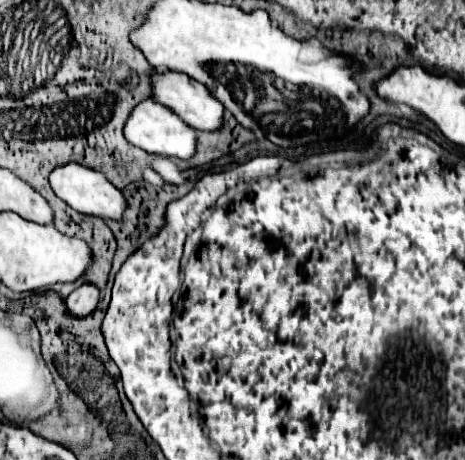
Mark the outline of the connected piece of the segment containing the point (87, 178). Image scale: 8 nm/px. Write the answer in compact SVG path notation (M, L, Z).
M66 163L62 167L54 167L54 171L48 177L52 191L72 209L86 213L86 215L96 215L102 219L120 219L122 211L126 209L124 197L120 193L120 189L116 189L100 171L88 169L80 163Z

